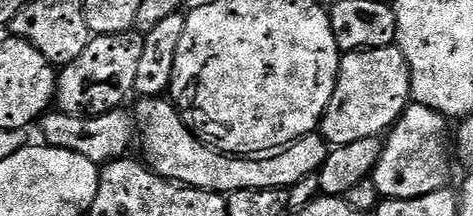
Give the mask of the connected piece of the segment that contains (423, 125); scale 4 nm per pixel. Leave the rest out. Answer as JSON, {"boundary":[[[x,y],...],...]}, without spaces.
{"boundary":[[[410,102],[409,106],[405,108],[404,115],[393,124],[391,130],[388,132],[387,138],[384,140],[381,148],[381,159],[377,163],[375,172],[375,182],[377,191],[382,197],[386,199],[410,199],[411,197],[423,197],[427,193],[435,193],[436,191],[446,190],[449,184],[449,155],[451,159],[451,135],[445,132],[445,123],[447,124],[446,116],[440,115],[435,109],[427,109],[427,105],[419,105],[415,102]]]}

